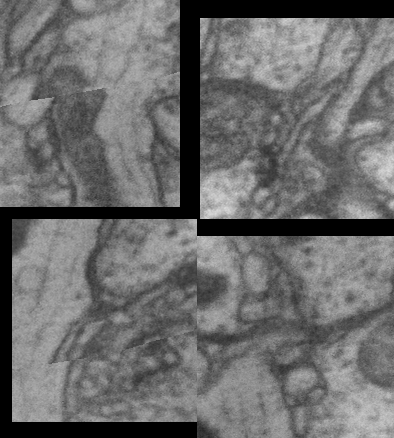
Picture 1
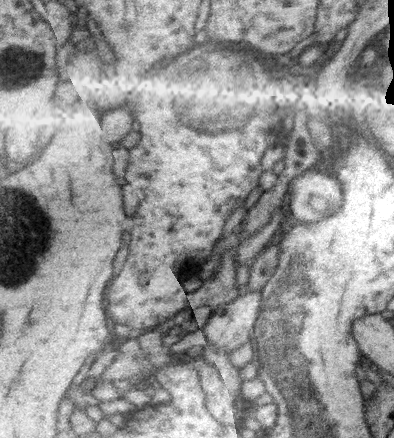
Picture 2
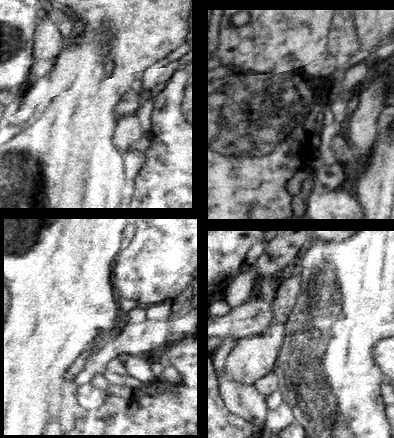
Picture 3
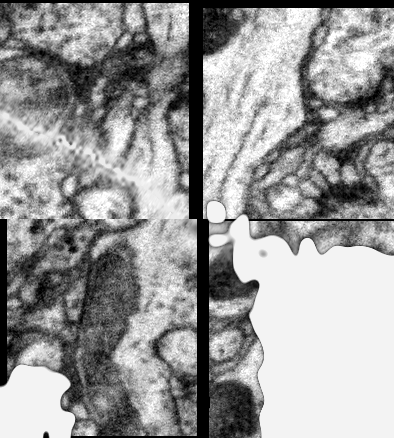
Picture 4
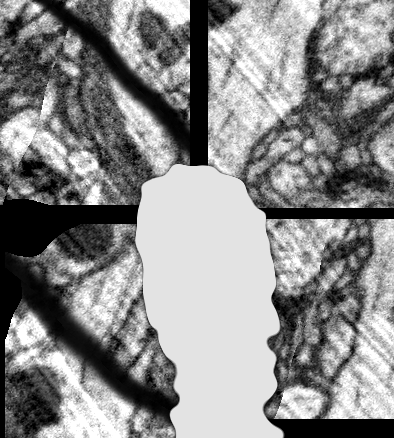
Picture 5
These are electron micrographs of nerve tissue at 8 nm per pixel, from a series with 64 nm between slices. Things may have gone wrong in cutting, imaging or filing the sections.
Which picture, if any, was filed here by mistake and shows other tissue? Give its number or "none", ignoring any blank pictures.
none

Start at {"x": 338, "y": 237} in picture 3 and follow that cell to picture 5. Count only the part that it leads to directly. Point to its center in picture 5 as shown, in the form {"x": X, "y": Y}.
{"x": 297, "y": 408}

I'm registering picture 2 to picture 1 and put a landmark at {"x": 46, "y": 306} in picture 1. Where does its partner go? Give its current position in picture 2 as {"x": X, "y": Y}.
{"x": 59, "y": 337}

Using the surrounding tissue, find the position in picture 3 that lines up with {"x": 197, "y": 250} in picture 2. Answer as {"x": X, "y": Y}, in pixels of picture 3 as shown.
{"x": 224, "y": 274}

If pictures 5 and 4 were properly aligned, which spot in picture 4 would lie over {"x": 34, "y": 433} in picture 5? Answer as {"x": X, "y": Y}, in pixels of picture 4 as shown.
{"x": 234, "y": 437}

